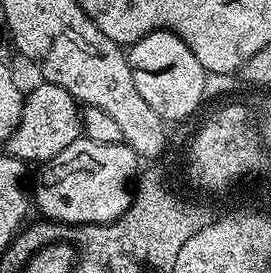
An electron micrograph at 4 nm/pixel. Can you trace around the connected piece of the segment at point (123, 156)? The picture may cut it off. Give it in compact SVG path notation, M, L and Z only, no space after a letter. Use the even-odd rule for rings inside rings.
M84 136L76 138L59 156L44 163L31 186L31 198L46 219L66 224L113 222L127 212L131 183L138 177L139 159L124 142L97 143ZM130 181L130 182L129 182Z

